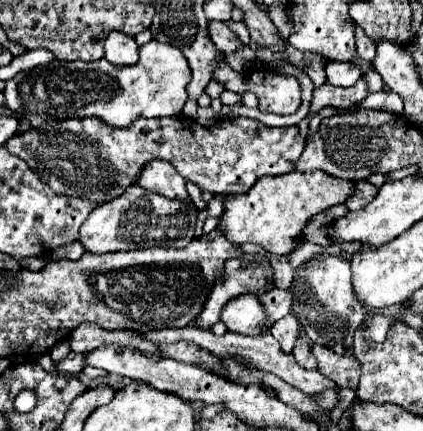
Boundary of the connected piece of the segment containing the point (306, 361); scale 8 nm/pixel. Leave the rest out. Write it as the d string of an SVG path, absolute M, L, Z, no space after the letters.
M303 337L297 339L295 349L293 349L293 357L295 357L295 361L297 361L303 369L317 369L317 361L315 361L315 357L311 355L309 343L307 343Z

